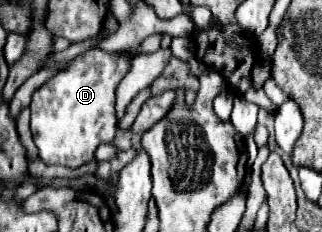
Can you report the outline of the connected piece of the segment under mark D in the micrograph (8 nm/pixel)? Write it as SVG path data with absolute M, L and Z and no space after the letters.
M99 47L77 55L67 63L65 69L57 71L49 81L45 81L35 93L31 101L31 133L33 141L39 149L39 159L47 165L65 165L65 167L81 167L95 157L95 149L101 143L111 143L117 131L117 111L115 111L115 91L123 77L131 69L131 55L127 51L103 51Z

